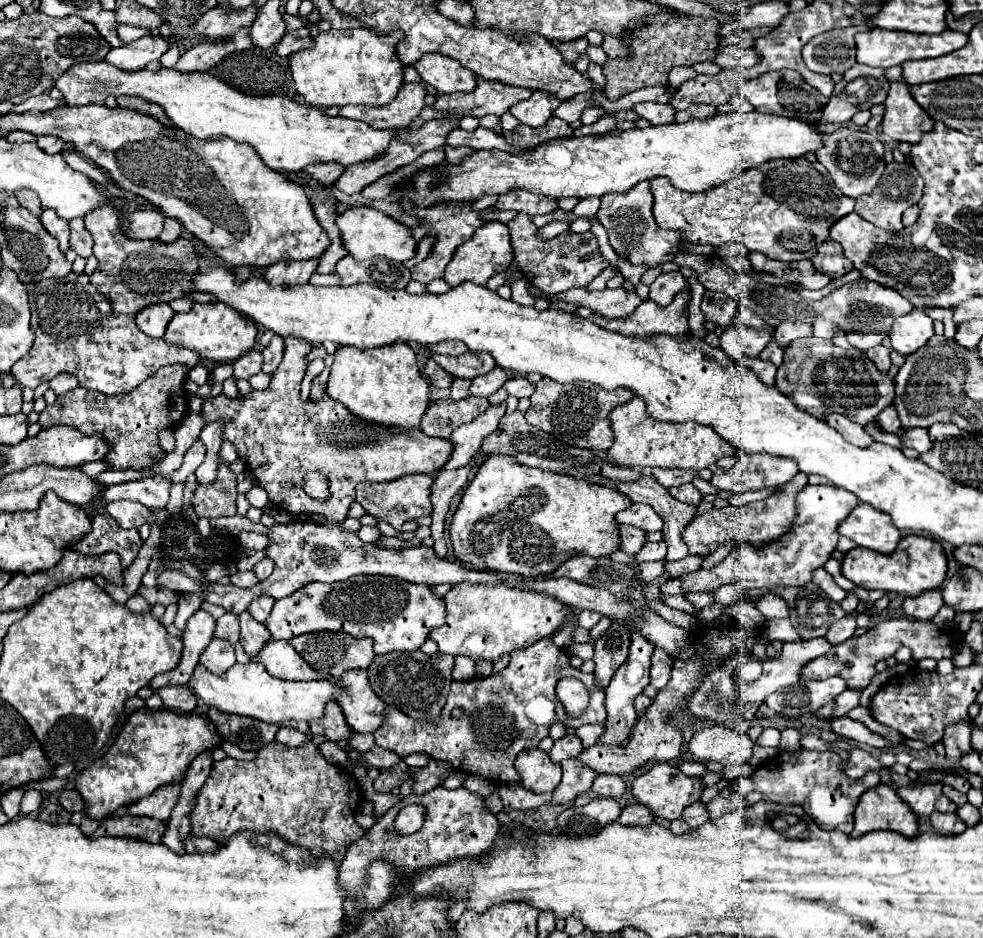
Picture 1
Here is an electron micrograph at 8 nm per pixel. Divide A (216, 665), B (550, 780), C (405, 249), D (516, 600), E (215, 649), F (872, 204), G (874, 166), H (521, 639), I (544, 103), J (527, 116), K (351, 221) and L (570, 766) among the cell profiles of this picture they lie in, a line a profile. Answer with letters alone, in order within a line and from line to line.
A E
B
C K
D H
F
G
I J
L

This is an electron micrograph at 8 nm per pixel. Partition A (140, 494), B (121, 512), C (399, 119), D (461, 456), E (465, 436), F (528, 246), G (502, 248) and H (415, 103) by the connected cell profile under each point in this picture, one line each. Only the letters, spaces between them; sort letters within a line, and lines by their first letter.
A
B
C H
D E
F
G

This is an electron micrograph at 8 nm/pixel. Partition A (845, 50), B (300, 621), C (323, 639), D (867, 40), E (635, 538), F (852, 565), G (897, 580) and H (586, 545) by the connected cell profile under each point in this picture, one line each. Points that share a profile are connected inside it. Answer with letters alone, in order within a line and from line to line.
A
B
C
D
E
F G
H

